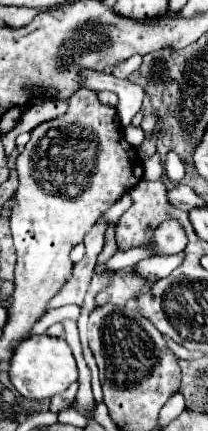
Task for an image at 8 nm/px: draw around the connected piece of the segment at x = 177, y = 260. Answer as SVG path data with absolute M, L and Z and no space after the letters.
M184 253L168 255L168 257L150 257L150 259L140 261L140 263L138 263L138 269L140 269L144 275L164 279L164 277L168 277L182 261L184 261Z

